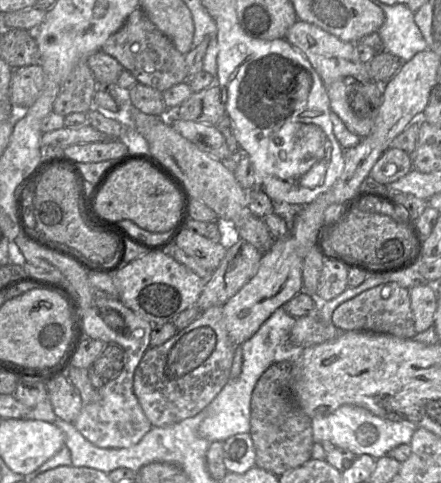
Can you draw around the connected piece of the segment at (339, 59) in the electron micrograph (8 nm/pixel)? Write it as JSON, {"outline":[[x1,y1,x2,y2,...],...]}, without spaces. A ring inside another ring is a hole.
{"outline":[[297,20,287,31,285,39,307,58,325,87,346,77,354,77,360,82,371,81,367,64,359,59,355,43,343,41,322,28,301,20]]}

